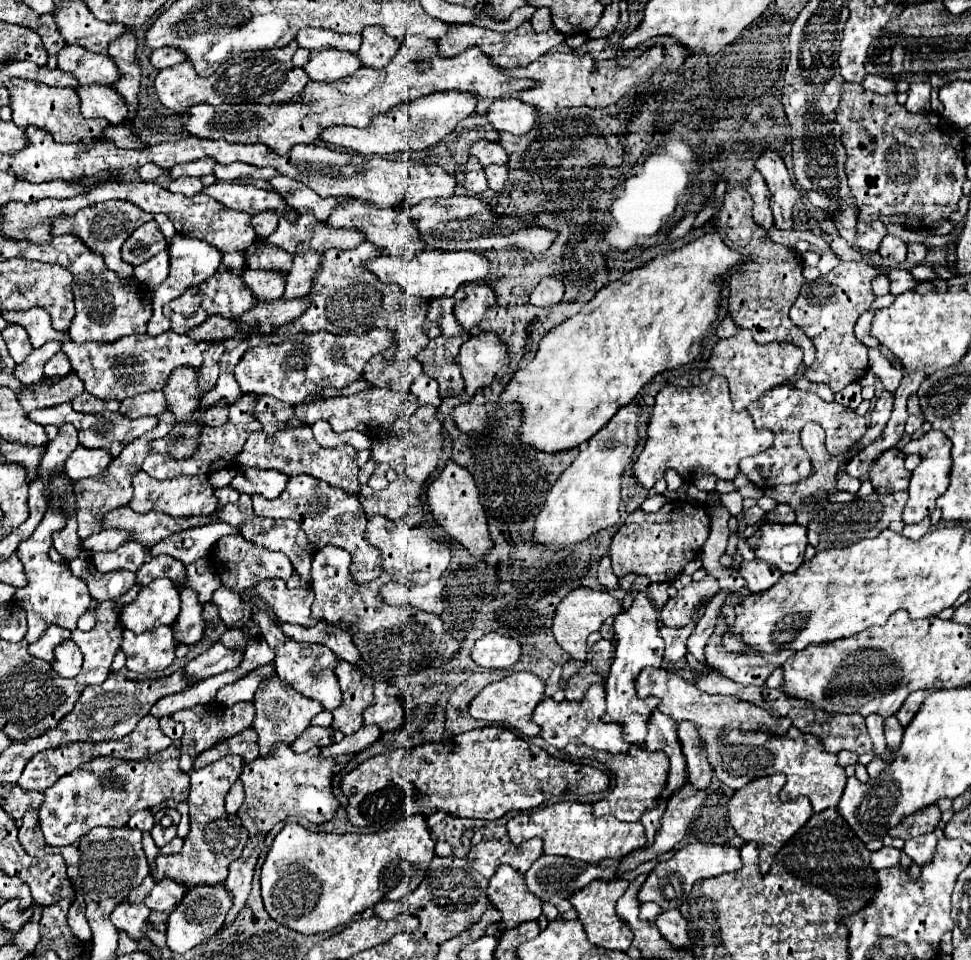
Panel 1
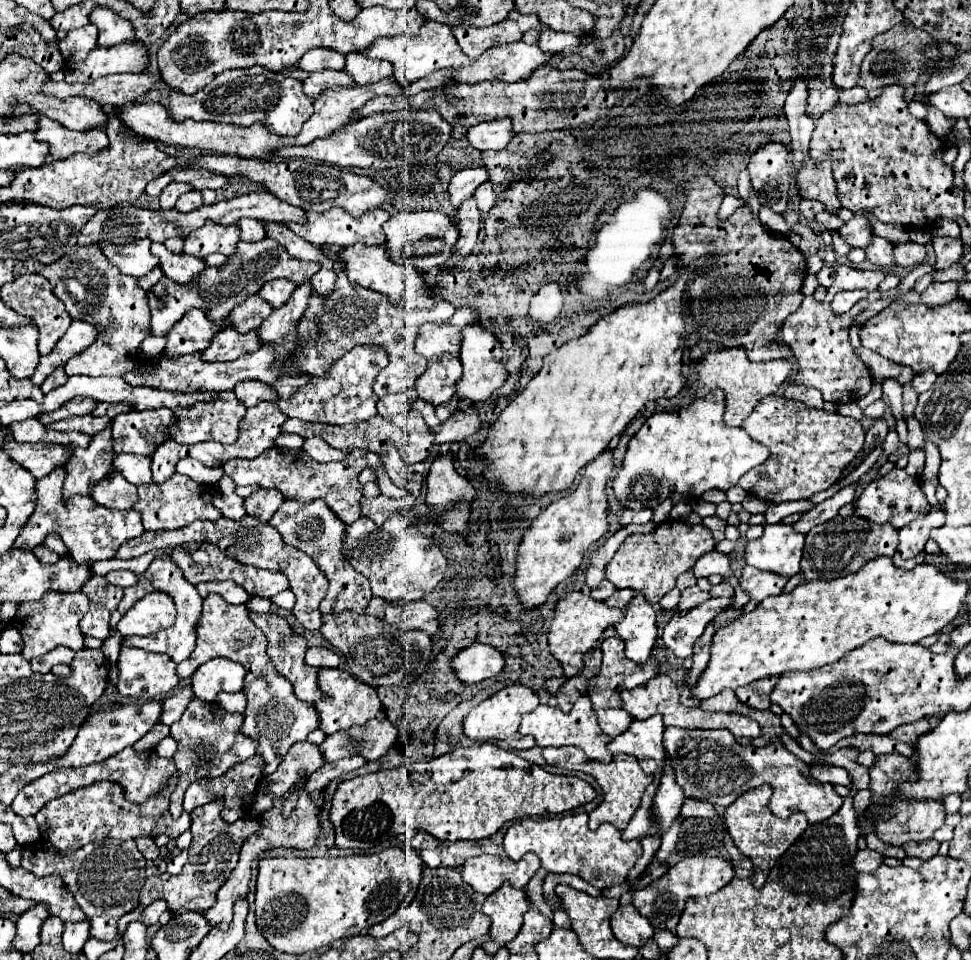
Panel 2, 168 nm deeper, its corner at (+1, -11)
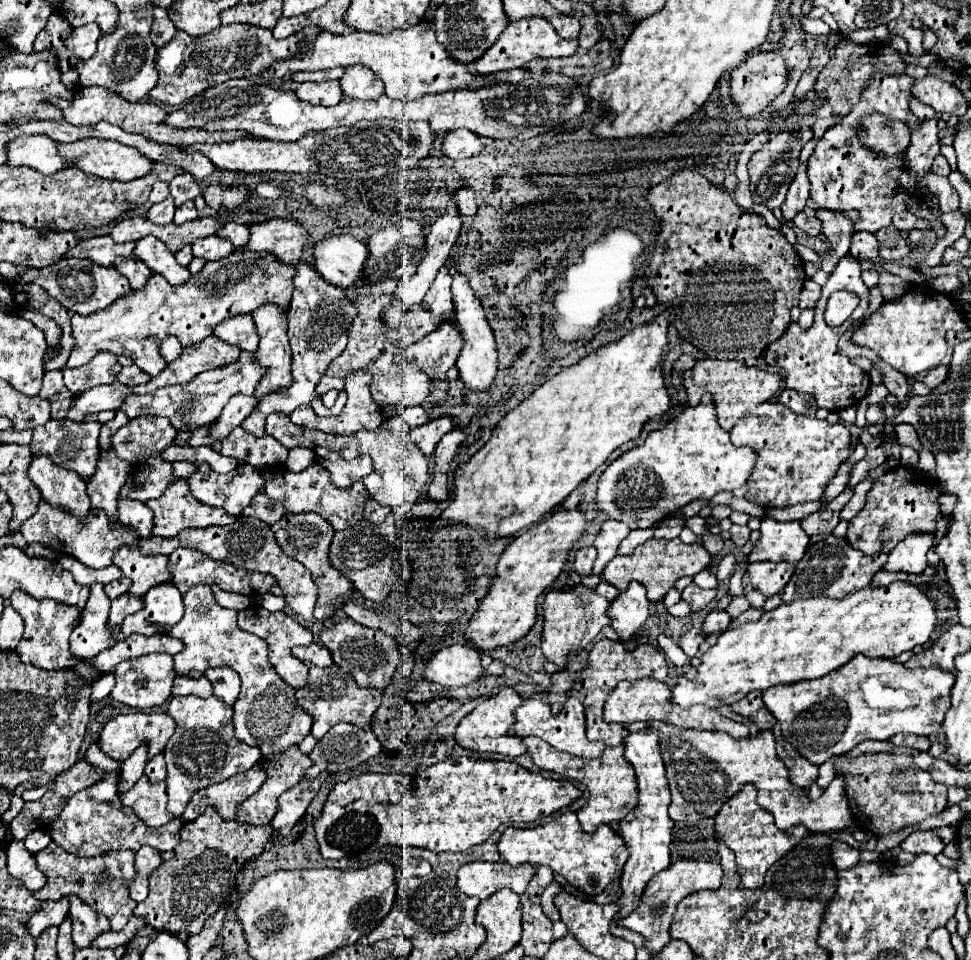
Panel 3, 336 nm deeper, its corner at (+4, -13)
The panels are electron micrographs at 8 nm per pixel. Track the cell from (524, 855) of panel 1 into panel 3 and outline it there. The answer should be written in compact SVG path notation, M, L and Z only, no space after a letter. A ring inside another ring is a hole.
M470 862L458 870L458 888L466 896L490 898L502 888L522 894L534 876L532 864L506 866L506 862Z

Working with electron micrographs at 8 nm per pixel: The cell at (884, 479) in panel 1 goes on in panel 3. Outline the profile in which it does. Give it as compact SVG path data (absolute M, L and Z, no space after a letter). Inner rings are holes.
M896 468L874 480L874 486L868 492L866 506L850 520L848 524L848 540L854 548L864 554L874 552L890 552L900 540L904 540L912 532L934 532L936 516L940 514L940 506L936 502L936 484L912 474L906 468Z

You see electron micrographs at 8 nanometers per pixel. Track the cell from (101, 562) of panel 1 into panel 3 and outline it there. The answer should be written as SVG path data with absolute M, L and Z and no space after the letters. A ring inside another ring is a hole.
M120 578L120 580L114 580L114 582L110 582L110 584L104 586L106 594L108 594L112 600L118 598L118 596L122 596L124 592L128 592L128 588L130 588L130 580L128 580L128 578Z

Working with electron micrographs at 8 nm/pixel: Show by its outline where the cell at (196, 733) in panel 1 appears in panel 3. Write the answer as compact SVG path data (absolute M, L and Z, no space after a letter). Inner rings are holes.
M172 696L168 714L176 720L176 732L164 748L168 768L168 812L172 816L182 816L192 794L200 788L206 788L214 782L224 782L234 774L246 772L262 758L256 746L248 746L236 740L232 728L232 708L224 706L216 696Z

